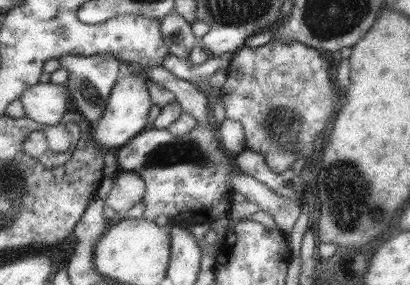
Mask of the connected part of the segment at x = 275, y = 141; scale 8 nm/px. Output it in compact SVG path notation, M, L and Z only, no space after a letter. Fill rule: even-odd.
M271 39L264 46L251 47L243 45L241 48L238 48L232 54L231 62L225 70L227 71L227 80L223 87L221 87L221 100L223 101L224 109L226 110L226 116L241 124L247 149L261 153L261 156L265 157L265 161L267 161L267 167L273 170L273 172L286 175L296 159L300 159L303 154L313 153L315 140L317 140L319 133L323 131L323 128L325 128L331 116L335 114L335 106L339 104L339 96L343 94L336 86L337 82L332 80L329 75L329 62L321 56L321 52L319 52L317 48L297 42L295 39L289 41L289 43L285 43L285 41L281 41L281 39Z

